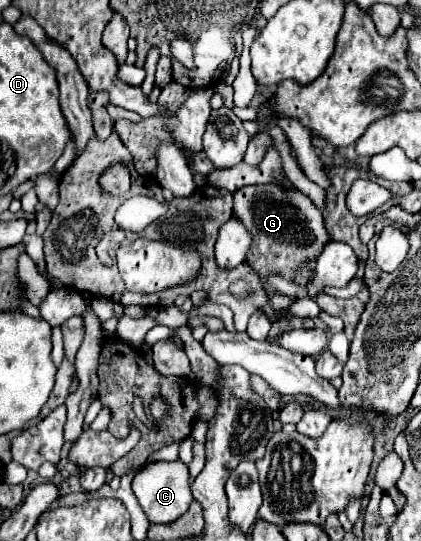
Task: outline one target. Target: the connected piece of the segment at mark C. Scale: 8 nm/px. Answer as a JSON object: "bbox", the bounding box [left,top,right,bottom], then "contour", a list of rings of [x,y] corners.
{"bbox":[132,461,194,523],"contour":[[[152,461],[146,463],[132,481],[134,495],[138,497],[150,523],[172,523],[184,515],[194,501],[192,489],[188,483],[188,467],[182,461]]]}

